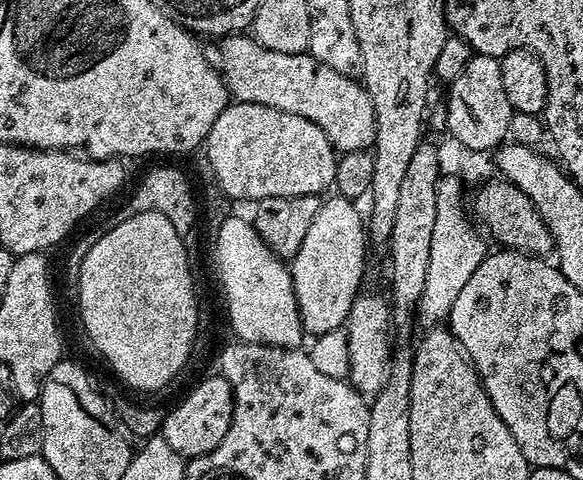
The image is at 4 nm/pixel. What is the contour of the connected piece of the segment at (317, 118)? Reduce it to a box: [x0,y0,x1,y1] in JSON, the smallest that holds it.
[215,33,376,153]

